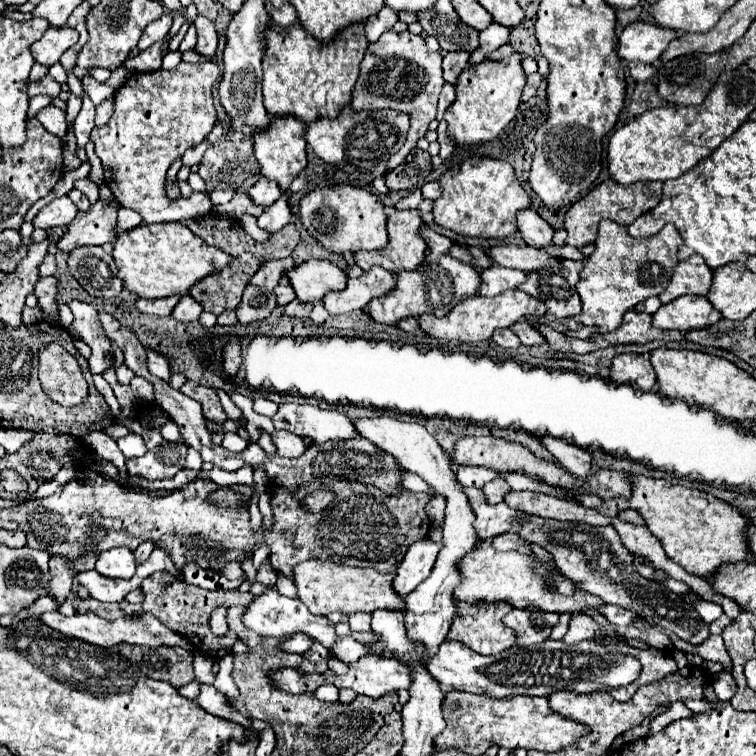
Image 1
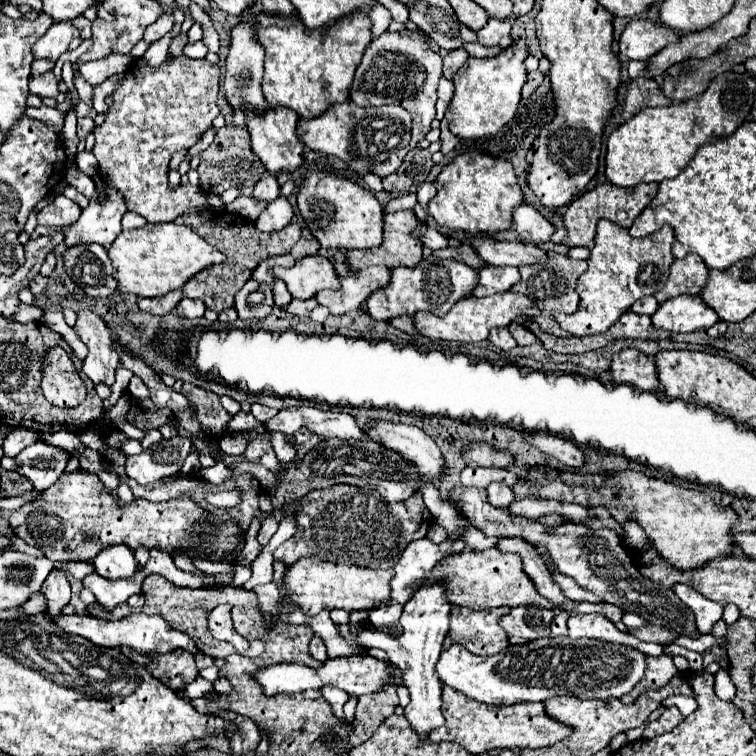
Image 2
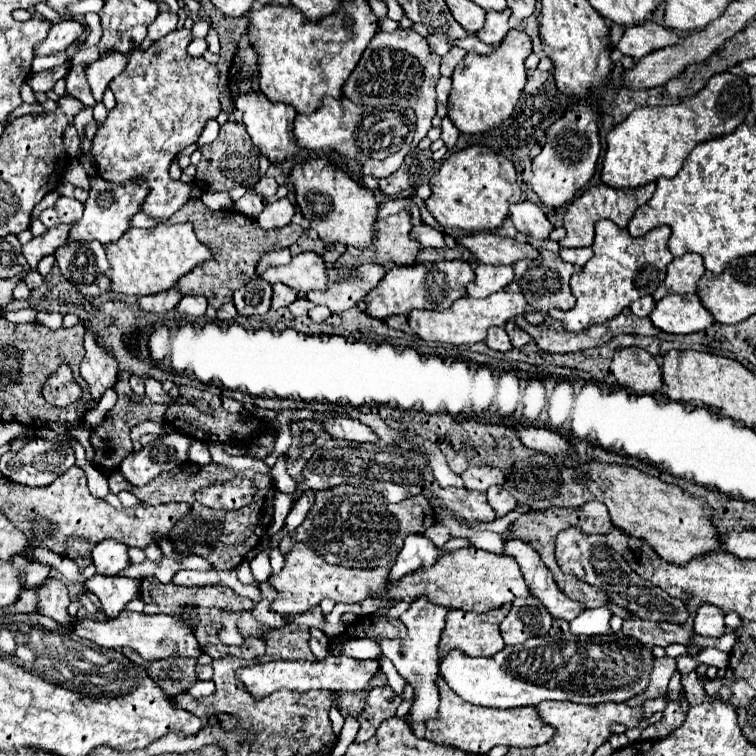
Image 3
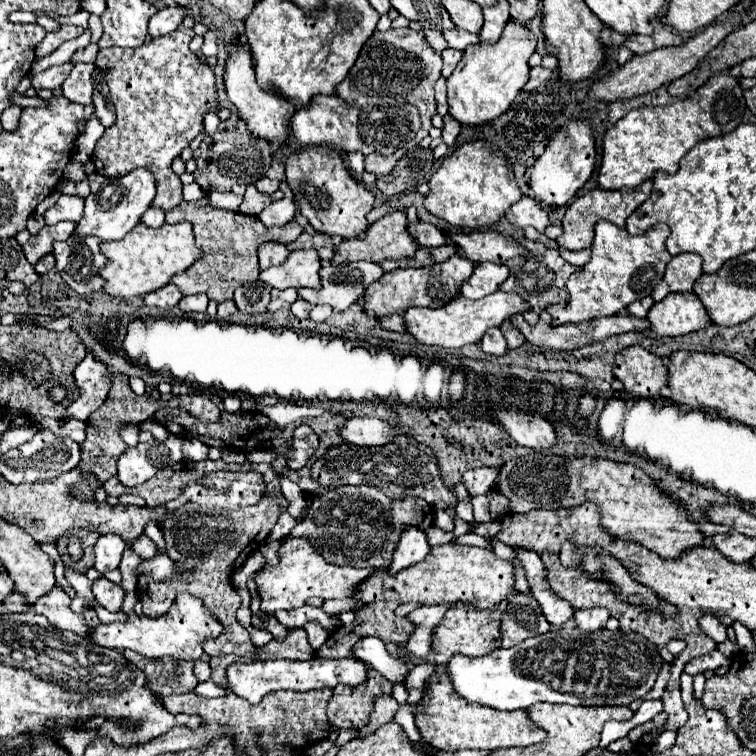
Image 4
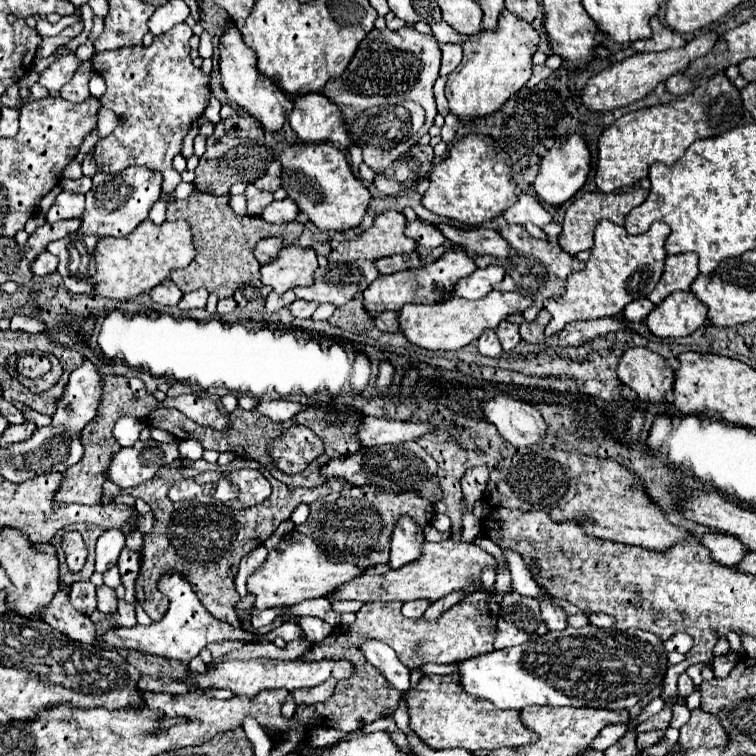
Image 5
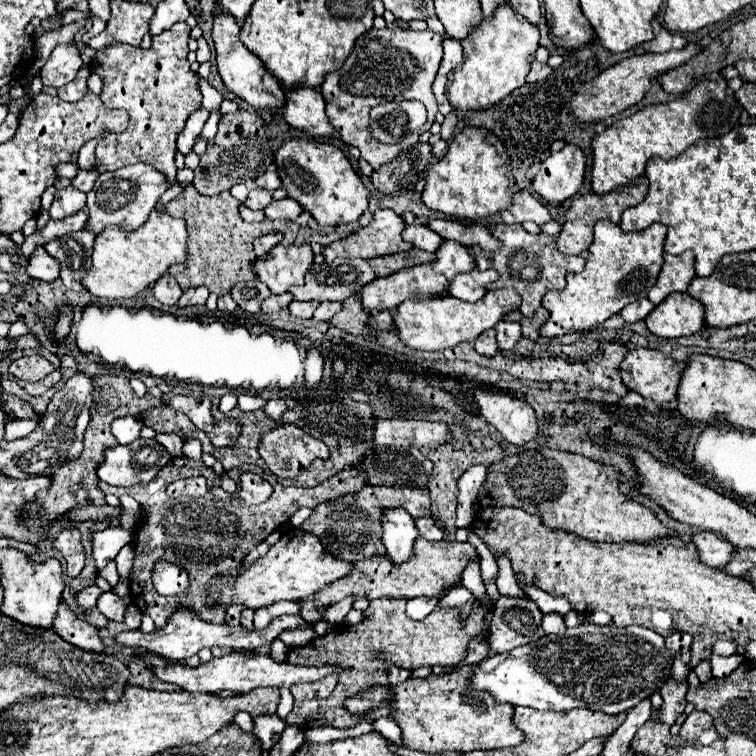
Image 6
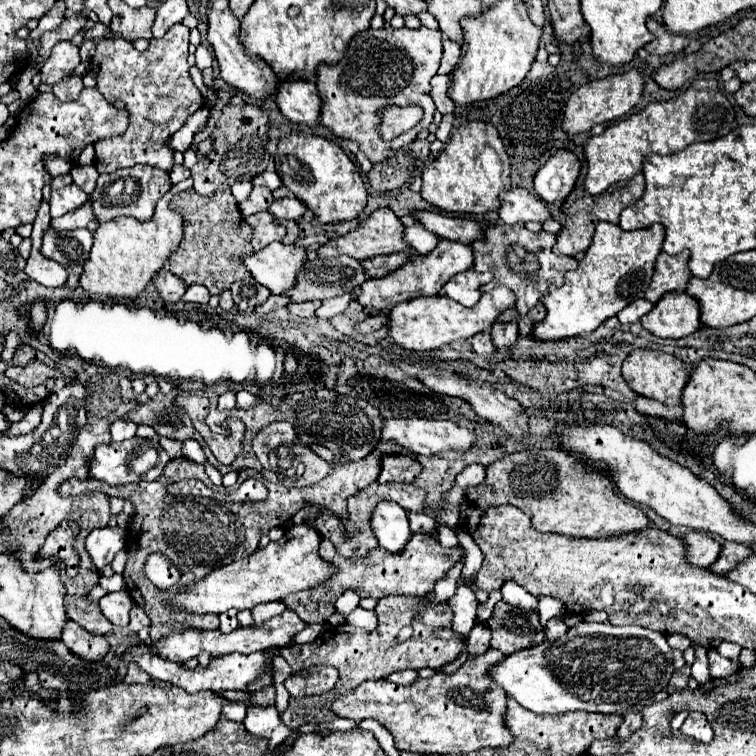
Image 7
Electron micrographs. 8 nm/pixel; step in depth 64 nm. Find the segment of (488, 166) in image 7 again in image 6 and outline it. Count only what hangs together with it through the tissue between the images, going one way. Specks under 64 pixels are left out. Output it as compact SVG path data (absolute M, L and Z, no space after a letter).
M468 126L456 134L444 154L426 174L422 200L428 208L452 218L478 220L506 210L512 204L512 188L508 180L506 160L494 148L496 136L486 128Z

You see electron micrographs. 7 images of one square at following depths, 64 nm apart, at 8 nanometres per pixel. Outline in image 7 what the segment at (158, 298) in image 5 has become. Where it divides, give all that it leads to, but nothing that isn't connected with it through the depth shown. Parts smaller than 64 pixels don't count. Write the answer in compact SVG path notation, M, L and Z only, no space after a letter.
M162 268L158 274L156 274L156 280L154 280L160 296L166 300L166 302L178 302L182 298L182 294L186 292L186 284L176 278L172 272L168 272L166 268Z

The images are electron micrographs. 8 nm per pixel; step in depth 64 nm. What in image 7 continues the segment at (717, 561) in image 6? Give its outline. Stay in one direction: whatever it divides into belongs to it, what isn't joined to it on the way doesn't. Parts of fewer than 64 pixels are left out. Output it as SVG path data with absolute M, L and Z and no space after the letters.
M686 532L682 536L684 540L684 558L698 566L698 568L708 568L720 554L720 544L716 540L712 540L706 532Z

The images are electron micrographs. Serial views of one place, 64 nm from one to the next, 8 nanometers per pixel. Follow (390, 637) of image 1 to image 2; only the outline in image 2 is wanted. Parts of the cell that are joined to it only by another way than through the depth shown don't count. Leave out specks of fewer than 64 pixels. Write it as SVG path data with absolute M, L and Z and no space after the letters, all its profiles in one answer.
M400 604L378 608L378 610L370 612L370 622L376 626L393 625L399 621L401 614L402 606Z

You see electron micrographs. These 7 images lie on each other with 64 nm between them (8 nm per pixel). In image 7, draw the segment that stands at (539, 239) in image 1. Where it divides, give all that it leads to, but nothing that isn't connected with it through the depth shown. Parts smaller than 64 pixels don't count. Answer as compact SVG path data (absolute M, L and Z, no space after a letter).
M510 188L500 194L498 212L504 224L522 224L528 220L546 222L550 218L546 204L526 188Z

